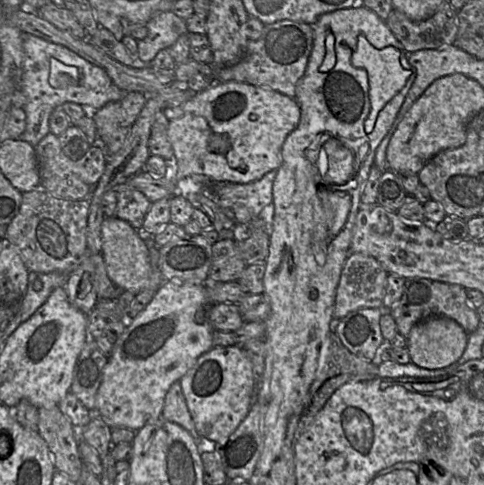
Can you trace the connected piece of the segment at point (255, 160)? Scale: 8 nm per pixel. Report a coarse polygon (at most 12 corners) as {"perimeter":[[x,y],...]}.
{"perimeter":[[216,82],[168,124],[178,171],[250,183],[281,166],[295,98]]}

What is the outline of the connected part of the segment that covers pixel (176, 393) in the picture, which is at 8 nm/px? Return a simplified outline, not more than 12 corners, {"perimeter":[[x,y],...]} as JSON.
{"perimeter":[[180,381],[165,397],[162,417],[200,435],[188,410]]}

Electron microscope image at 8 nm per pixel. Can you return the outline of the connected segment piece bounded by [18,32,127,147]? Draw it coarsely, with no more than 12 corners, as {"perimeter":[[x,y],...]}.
{"perimeter":[[22,32],[32,146],[65,102],[100,109],[127,93],[69,48]]}

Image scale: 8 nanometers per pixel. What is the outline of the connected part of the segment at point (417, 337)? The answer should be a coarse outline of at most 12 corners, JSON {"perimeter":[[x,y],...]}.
{"perimeter":[[430,317],[406,338],[411,362],[446,368],[460,359],[467,333]]}

